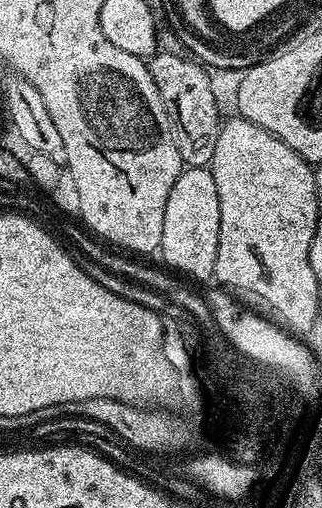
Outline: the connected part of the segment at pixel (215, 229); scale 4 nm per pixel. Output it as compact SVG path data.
M205 167L182 168L179 179L175 179L175 187L171 187L171 195L167 195L167 211L163 211L159 257L166 261L164 264L194 282L210 280L219 247L220 214L219 191L215 191L212 172Z

